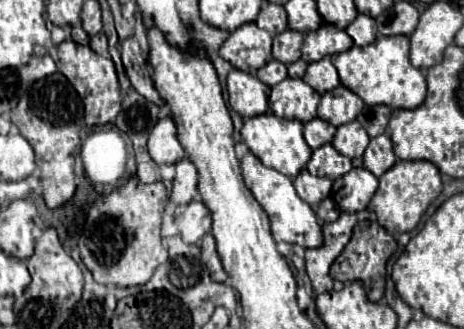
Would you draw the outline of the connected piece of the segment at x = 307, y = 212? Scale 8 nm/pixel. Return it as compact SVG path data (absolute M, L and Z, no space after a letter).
M248 153L242 159L242 175L244 175L246 187L252 191L256 201L268 213L270 225L272 225L272 235L274 235L276 241L284 241L284 243L290 243L290 245L300 245L300 247L306 247L306 249L320 247L324 237L322 237L322 231L320 231L318 217L316 217L314 209L298 197L290 177L278 173L276 169L264 167L260 163L260 159L256 159L252 153Z

